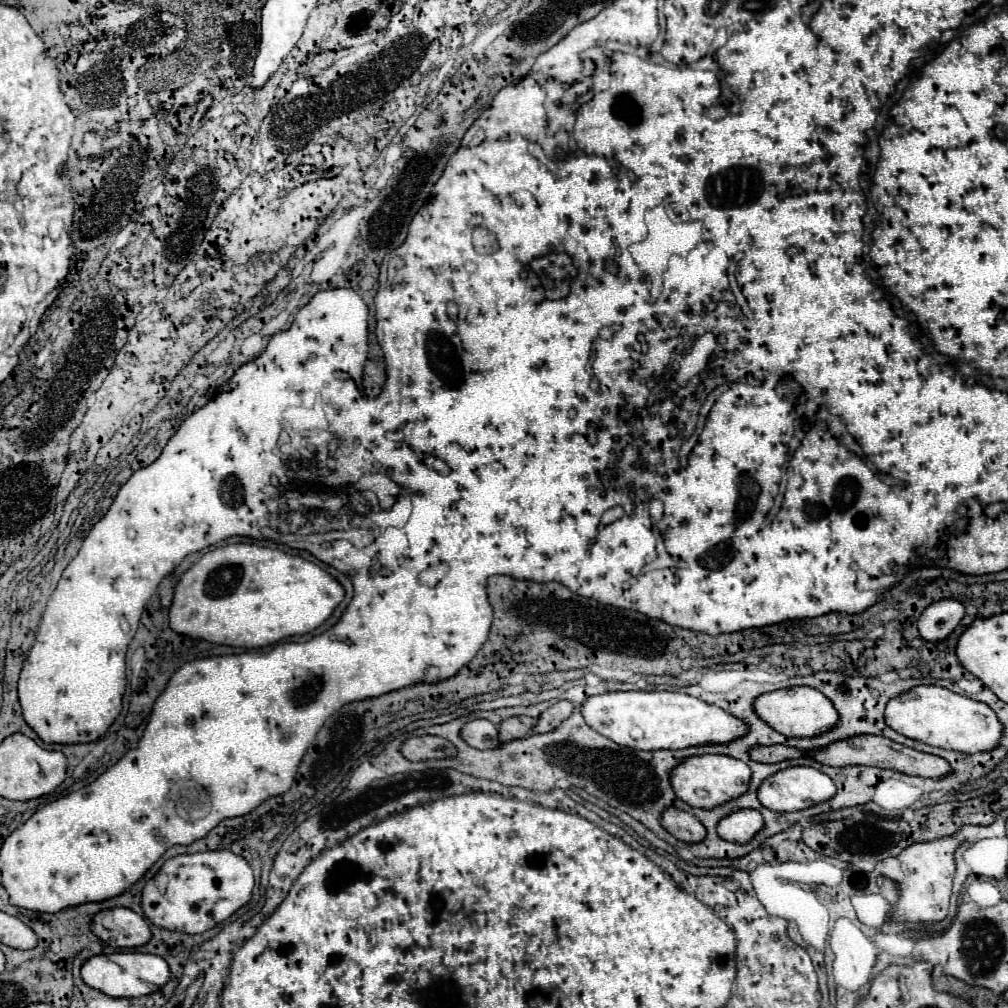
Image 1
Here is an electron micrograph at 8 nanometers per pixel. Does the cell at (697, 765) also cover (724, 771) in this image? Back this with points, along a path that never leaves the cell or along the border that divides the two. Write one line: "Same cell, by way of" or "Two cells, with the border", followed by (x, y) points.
Same cell, by way of (710, 774)

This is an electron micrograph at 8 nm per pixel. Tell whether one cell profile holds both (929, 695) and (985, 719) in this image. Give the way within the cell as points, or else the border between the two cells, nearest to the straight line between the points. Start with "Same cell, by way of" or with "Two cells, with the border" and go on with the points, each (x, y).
Same cell, by way of (981, 719)

